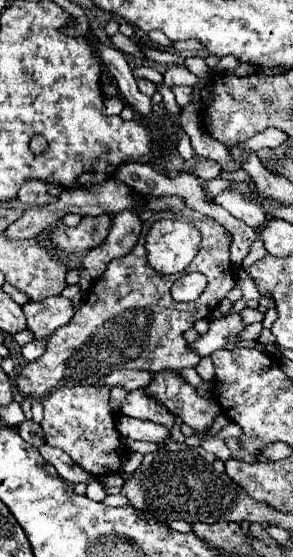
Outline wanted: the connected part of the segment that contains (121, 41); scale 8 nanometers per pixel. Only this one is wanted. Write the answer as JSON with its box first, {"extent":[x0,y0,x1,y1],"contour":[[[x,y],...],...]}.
{"extent":[111,32,144,58],"contour":[[[117,32],[114,37],[111,37],[111,42],[117,49],[125,53],[129,53],[136,58],[144,57],[140,49],[137,47],[137,44],[132,39],[124,36],[120,32]]]}

